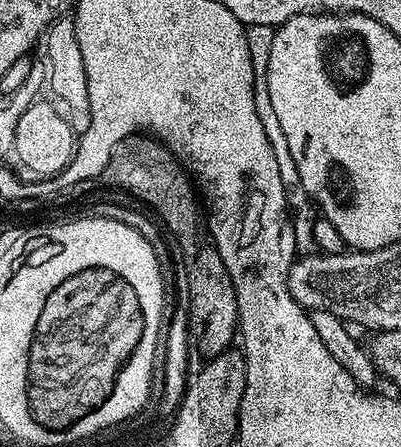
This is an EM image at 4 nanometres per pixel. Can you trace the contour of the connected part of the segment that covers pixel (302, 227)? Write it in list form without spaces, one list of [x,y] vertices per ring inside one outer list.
[[[251,25],[246,28],[245,38],[247,39],[247,51],[251,51],[251,63],[253,64],[253,76],[257,78],[253,82],[253,94],[255,95],[255,115],[263,122],[263,131],[267,131],[267,139],[271,139],[271,151],[275,151],[275,163],[279,163],[279,175],[283,179],[283,187],[287,198],[288,208],[295,218],[296,228],[293,230],[297,240],[298,250],[309,251],[314,248],[313,231],[310,228],[315,217],[315,209],[309,200],[308,193],[301,185],[299,171],[295,167],[295,159],[291,159],[291,147],[287,147],[287,135],[283,135],[283,127],[279,127],[279,119],[275,116],[275,110],[271,108],[271,99],[267,95],[267,87],[264,78],[267,71],[267,58],[271,55],[271,39],[273,38],[274,26]]]

